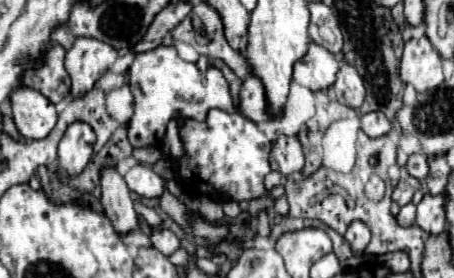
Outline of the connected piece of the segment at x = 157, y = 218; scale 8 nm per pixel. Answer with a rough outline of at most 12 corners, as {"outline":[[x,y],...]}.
{"outline":[[135,202],[135,210],[153,228],[161,228],[163,216],[159,210]]}

